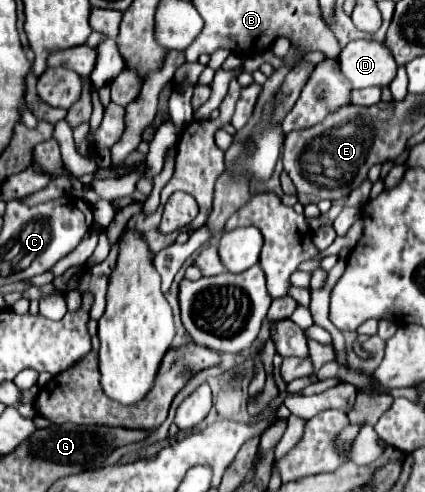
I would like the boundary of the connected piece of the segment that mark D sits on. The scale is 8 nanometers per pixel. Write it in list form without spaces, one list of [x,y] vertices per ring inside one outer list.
[[[354,40],[342,48],[340,68],[352,88],[368,88],[388,86],[396,76],[398,64],[386,44],[376,40]]]

